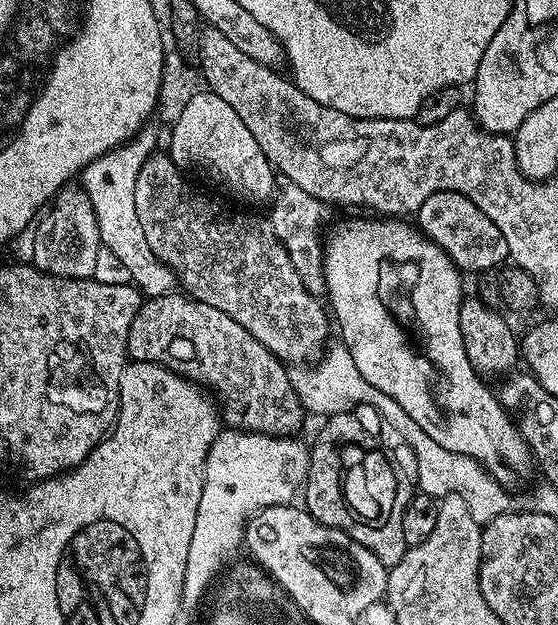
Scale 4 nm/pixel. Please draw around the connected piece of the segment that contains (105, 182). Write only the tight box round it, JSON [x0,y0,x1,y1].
[81,125,176,299]

